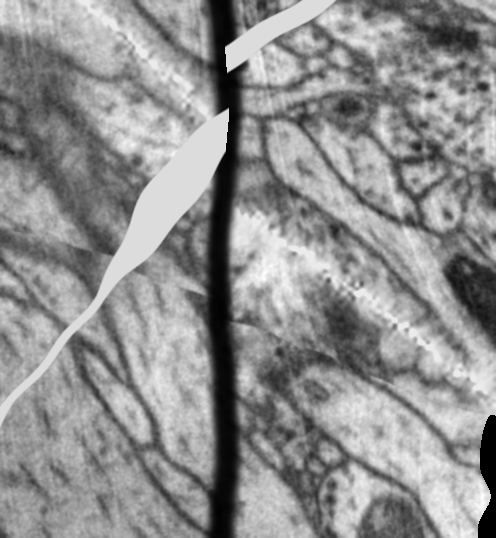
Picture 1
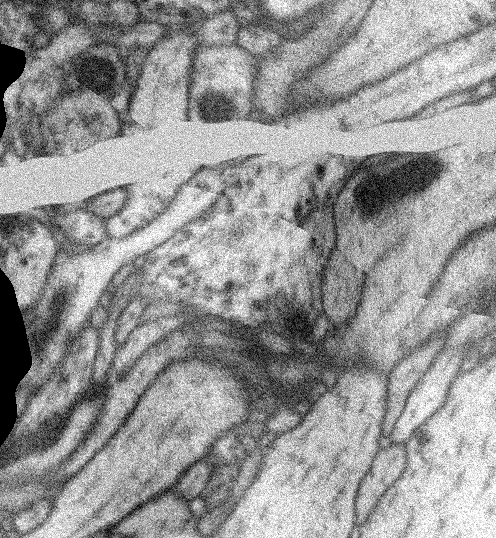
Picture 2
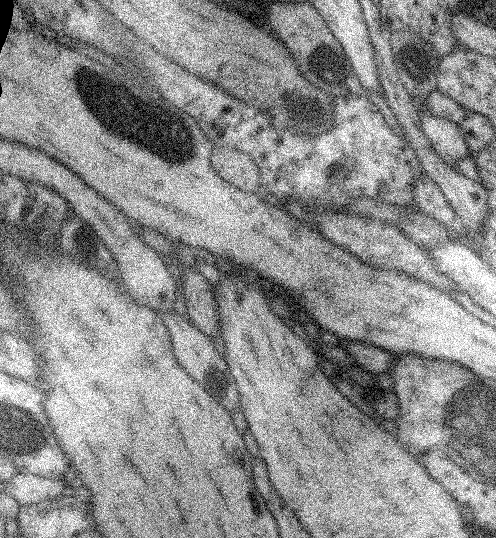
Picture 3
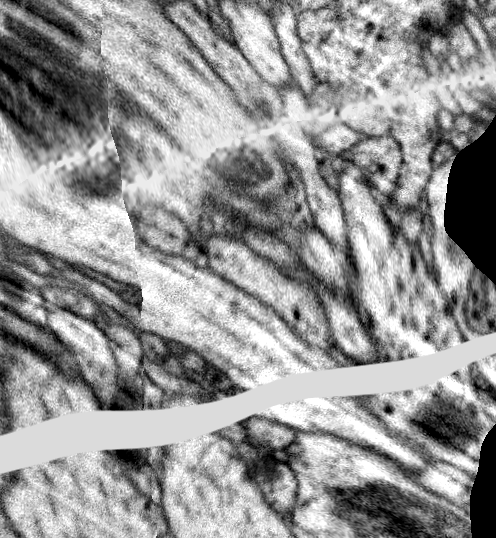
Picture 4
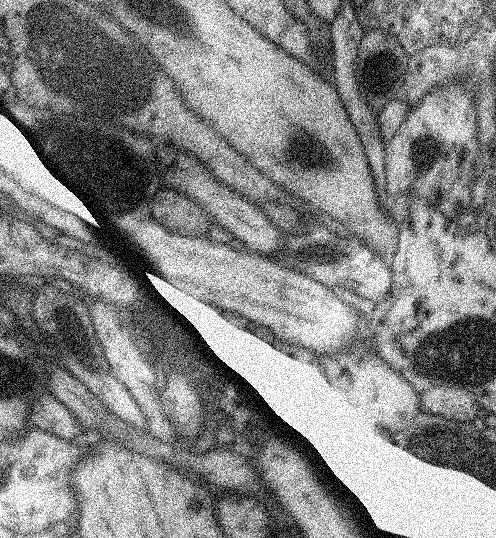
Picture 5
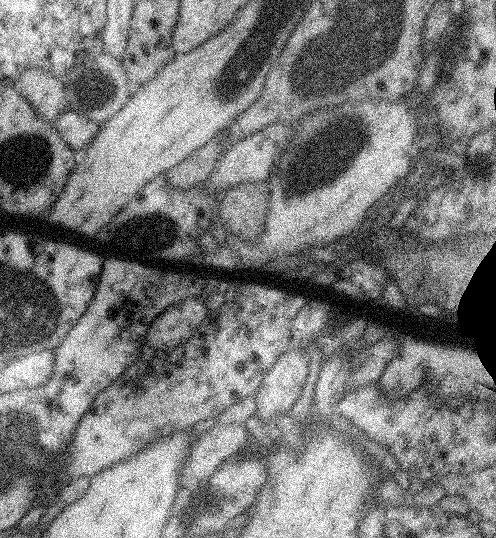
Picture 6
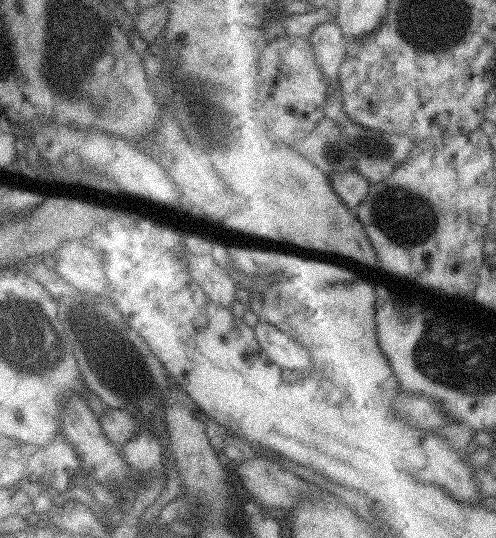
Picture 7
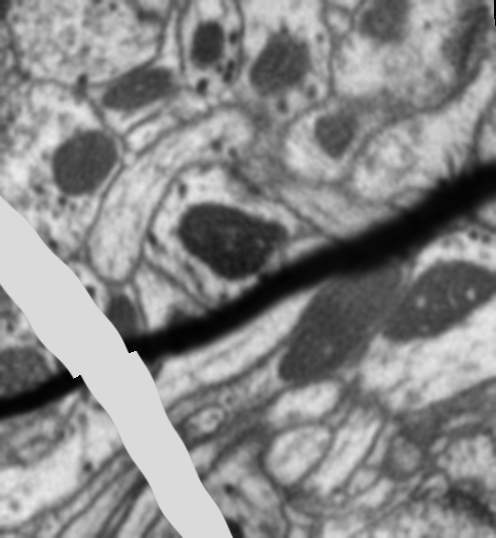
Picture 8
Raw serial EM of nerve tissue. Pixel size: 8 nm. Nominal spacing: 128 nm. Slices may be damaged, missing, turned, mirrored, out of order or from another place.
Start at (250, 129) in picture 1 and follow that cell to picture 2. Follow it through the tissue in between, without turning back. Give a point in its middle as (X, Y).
(220, 91)

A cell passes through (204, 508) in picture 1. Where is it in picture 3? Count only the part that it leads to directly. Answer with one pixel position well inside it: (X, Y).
(198, 355)

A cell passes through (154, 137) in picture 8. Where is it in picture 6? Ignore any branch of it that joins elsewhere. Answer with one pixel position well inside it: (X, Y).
(77, 132)

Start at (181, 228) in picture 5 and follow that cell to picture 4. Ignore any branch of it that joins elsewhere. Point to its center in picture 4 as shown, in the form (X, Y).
(162, 231)

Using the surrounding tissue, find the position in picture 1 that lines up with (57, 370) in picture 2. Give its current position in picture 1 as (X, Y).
(489, 356)

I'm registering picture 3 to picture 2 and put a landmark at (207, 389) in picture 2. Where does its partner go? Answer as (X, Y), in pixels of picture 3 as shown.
(364, 293)

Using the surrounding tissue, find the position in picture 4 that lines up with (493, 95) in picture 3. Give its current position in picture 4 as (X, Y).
(411, 119)

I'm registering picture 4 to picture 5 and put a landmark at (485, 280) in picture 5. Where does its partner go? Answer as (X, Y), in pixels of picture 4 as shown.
(432, 320)

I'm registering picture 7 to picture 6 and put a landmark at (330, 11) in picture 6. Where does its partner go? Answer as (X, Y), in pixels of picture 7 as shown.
(108, 52)

